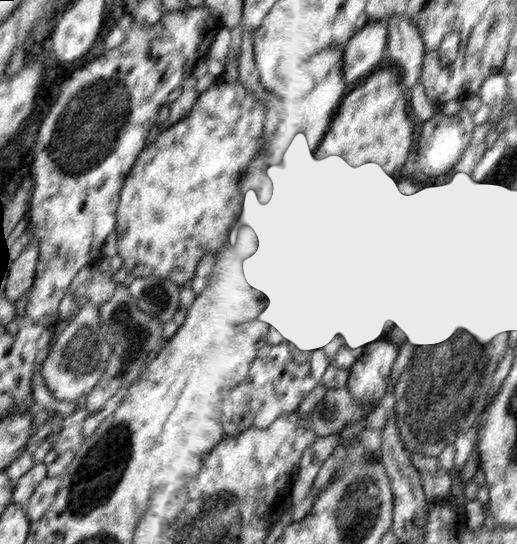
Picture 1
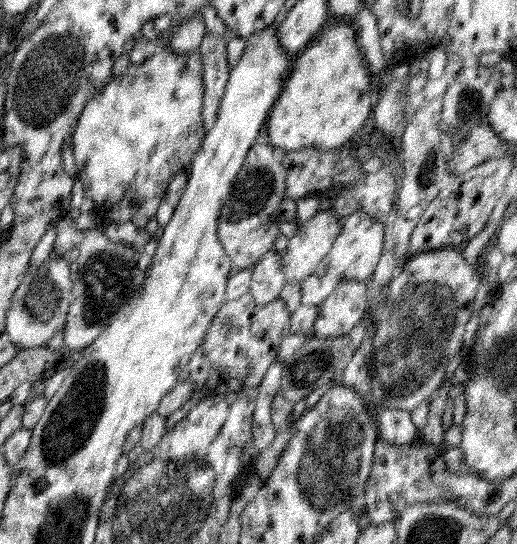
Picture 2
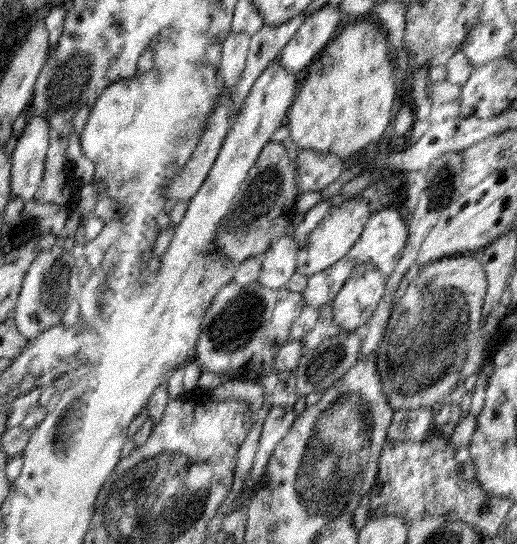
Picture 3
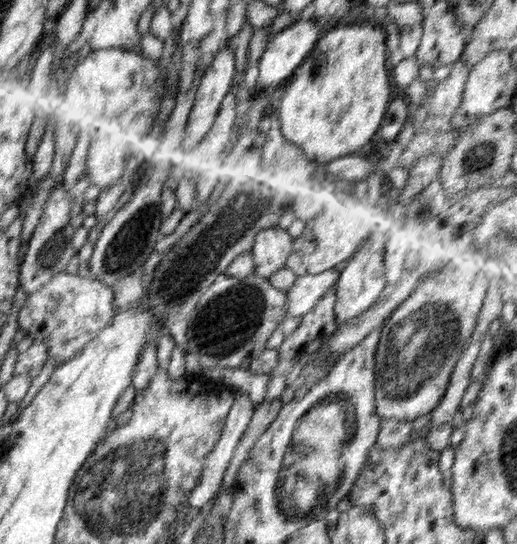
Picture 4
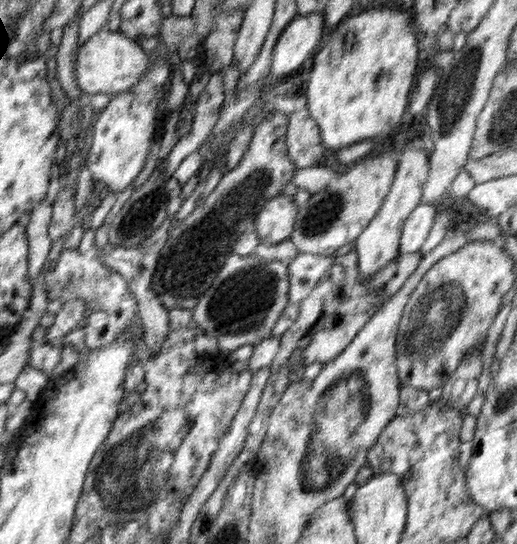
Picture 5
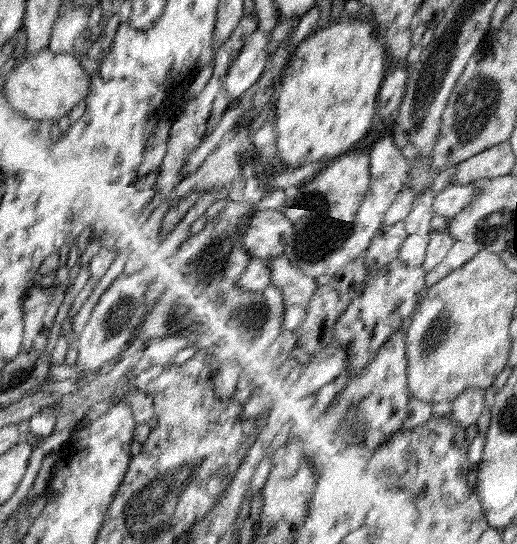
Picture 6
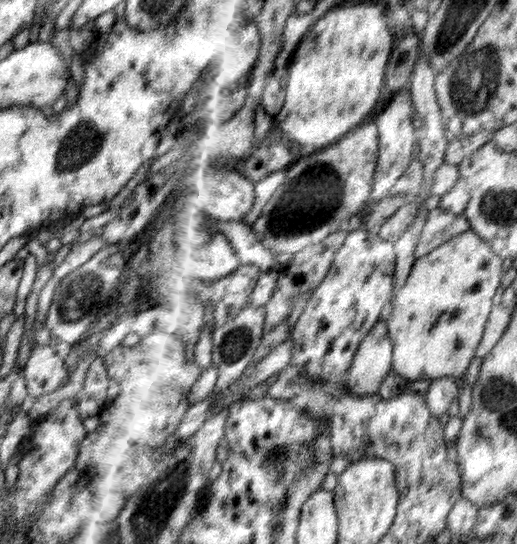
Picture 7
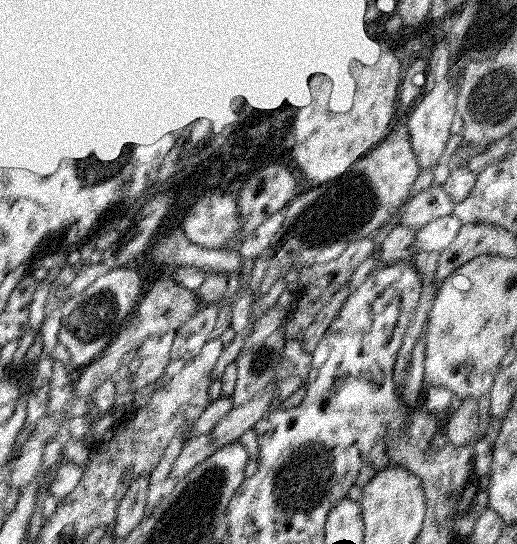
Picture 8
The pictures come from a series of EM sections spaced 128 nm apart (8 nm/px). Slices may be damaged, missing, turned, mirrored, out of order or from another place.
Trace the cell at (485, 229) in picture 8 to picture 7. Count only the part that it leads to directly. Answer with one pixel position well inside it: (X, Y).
(441, 226)

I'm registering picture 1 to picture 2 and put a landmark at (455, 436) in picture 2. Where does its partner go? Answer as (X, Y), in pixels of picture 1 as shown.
(485, 482)

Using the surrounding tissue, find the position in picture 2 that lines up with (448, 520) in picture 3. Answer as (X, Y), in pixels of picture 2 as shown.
(447, 512)

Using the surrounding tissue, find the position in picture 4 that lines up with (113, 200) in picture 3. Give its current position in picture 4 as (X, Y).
(117, 175)

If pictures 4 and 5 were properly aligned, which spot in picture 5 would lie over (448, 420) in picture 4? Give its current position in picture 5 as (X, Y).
(465, 394)

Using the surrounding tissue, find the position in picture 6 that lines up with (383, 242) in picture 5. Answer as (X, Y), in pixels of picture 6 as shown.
(382, 261)

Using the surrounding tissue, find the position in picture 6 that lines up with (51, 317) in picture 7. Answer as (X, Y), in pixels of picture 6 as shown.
(91, 337)

